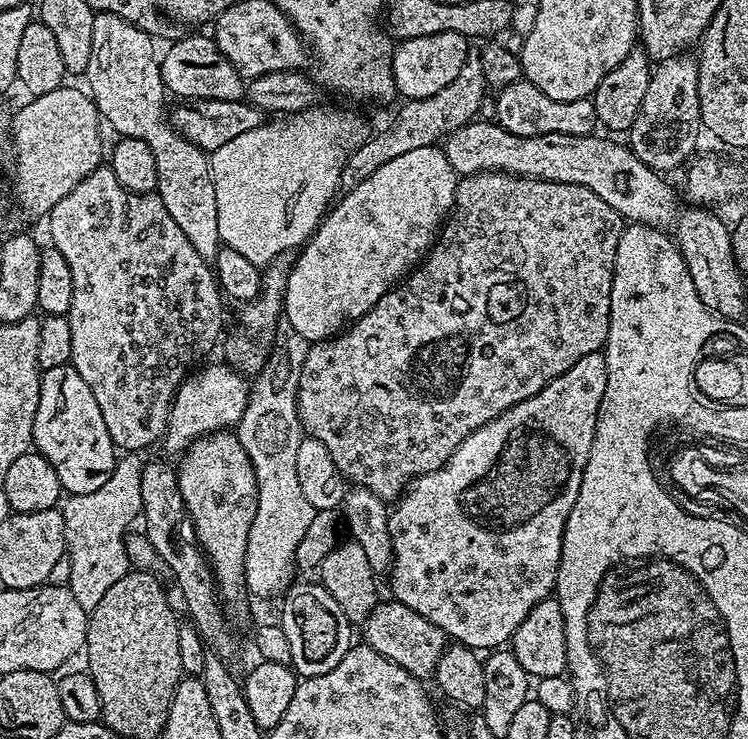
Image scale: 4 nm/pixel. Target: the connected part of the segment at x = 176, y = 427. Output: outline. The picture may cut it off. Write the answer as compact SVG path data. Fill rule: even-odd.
M223 362L203 368L193 371L183 380L172 399L172 408L168 412L168 429L162 437L162 445L168 452L183 454L200 437L235 429L242 414L248 409L250 384L241 373Z

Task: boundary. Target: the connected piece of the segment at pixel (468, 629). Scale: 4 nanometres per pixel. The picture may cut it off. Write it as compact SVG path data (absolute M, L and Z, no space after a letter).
M598 351L578 358L578 362L574 362L574 366L566 370L566 374L554 378L542 390L538 390L534 398L518 402L518 406L506 410L498 418L486 422L486 426L474 430L458 446L458 450L450 454L450 458L441 468L427 472L425 476L417 476L408 485L404 495L395 501L388 517L388 529L392 539L390 577L392 576L393 594L391 595L394 600L417 611L422 618L434 622L434 626L444 631L445 637L451 638L455 643L464 644L467 648L496 650L507 645L518 630L518 626L526 622L526 614L530 614L530 610L534 610L538 602L547 600L553 595L562 554L566 518L570 518L570 510L578 499L578 490L582 490L582 474L590 458L590 446L594 442L594 430L602 394L606 394L606 362L603 351Z

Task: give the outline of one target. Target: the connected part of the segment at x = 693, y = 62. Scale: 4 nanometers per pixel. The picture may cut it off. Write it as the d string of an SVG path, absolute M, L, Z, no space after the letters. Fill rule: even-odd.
M690 54L671 56L670 59L659 61L653 69L642 107L627 133L628 145L635 156L658 173L668 174L668 171L682 165L702 137L698 64L699 61Z

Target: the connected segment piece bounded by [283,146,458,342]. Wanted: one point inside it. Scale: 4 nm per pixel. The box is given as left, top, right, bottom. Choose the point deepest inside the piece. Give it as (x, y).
(381, 229)

